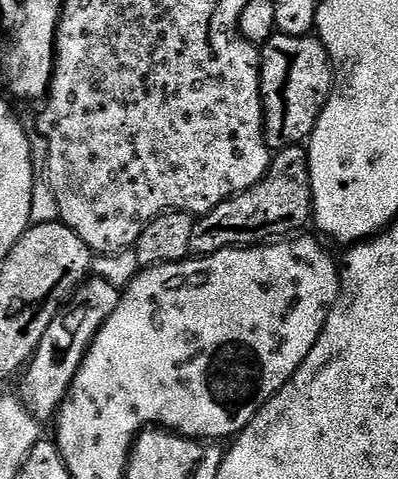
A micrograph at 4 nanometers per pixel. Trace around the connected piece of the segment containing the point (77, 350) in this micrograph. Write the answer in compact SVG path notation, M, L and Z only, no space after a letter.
M89 277L80 284L80 288L68 300L60 314L54 317L54 321L50 321L46 337L42 337L36 354L23 372L22 398L37 419L51 420L60 410L94 337L100 332L110 313L114 313L121 294L121 288L110 285L110 281Z

